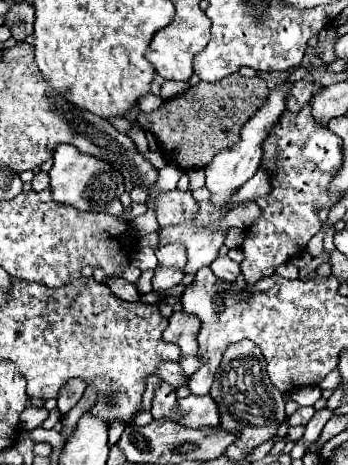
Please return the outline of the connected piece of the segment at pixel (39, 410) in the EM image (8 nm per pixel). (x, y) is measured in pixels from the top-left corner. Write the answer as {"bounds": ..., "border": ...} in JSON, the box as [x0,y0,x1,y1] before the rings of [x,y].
{"bounds":[21,407,47,429],"border":[[[27,407],[23,413],[21,413],[21,427],[23,429],[35,429],[39,427],[45,419],[47,419],[47,409],[45,407]]]}

